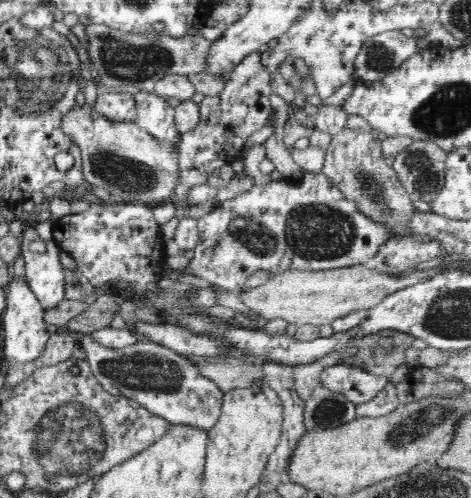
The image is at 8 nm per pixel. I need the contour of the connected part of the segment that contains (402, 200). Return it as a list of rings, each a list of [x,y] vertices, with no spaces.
[[[346,129],[334,135],[324,149],[322,172],[344,193],[344,197],[354,201],[357,210],[367,218],[392,227],[397,238],[410,237],[405,232],[405,224],[417,210],[397,172],[388,165],[381,149],[381,141],[373,138],[371,133]]]

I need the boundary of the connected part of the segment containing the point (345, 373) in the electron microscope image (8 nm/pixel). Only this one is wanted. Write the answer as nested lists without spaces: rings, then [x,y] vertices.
[[[344,363],[327,366],[320,373],[320,380],[328,390],[344,396],[357,406],[370,402],[376,394],[385,390],[388,383],[384,375],[374,375],[362,367],[352,367]]]

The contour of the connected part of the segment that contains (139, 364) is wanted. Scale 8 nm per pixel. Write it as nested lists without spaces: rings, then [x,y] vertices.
[[[90,335],[77,336],[77,340],[96,380],[110,395],[138,402],[151,414],[161,416],[172,425],[210,431],[219,420],[221,398],[225,393],[212,379],[200,373],[192,359],[152,341],[142,341],[116,350],[101,345]]]

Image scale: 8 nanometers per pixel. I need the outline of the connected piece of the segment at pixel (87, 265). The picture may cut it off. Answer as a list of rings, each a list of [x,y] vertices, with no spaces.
[[[137,203],[91,205],[82,214],[62,216],[52,222],[53,239],[62,251],[77,262],[78,272],[96,288],[114,282],[114,291],[131,288],[133,300],[152,292],[162,276],[167,253],[161,226],[153,216],[152,206]]]

